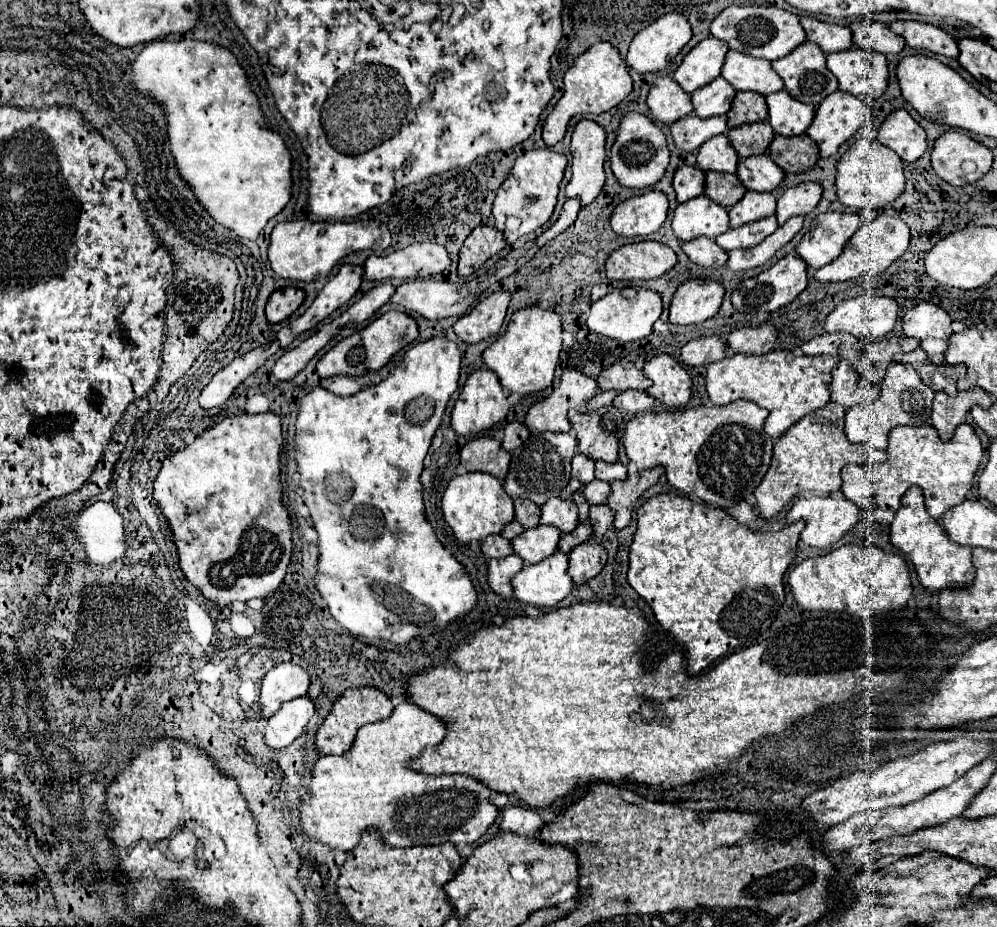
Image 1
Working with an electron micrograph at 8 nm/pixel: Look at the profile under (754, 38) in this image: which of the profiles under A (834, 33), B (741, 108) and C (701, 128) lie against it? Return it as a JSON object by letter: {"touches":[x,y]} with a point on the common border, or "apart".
{"A":{"touches":[802,28]},"B":"apart","C":"apart"}

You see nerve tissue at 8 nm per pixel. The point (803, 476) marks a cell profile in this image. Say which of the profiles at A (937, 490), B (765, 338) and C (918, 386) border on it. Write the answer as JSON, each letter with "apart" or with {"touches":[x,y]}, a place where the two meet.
{"A":{"touches":[860,464]},"B":"apart","C":{"touches":[860,443]}}

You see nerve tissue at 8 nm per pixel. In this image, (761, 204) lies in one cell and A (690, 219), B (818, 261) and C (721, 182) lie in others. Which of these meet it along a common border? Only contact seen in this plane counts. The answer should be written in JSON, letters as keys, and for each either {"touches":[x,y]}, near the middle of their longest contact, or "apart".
{"A":{"touches":[728,218]},"B":"apart","C":{"touches":[738,201]}}

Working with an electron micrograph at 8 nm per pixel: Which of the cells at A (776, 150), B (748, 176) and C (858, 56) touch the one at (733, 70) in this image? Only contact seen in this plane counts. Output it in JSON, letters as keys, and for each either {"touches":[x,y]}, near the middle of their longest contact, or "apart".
{"A":"apart","B":"apart","C":"apart"}

